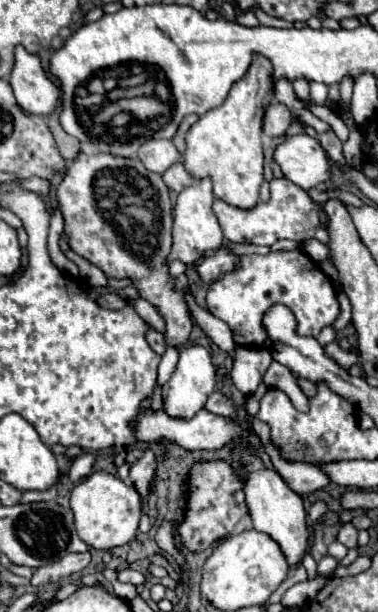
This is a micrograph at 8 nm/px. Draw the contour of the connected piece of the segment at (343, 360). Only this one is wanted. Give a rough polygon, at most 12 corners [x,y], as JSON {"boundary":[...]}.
{"boundary":[[336,341],[324,351],[344,369],[358,361],[356,351],[342,349]]}

